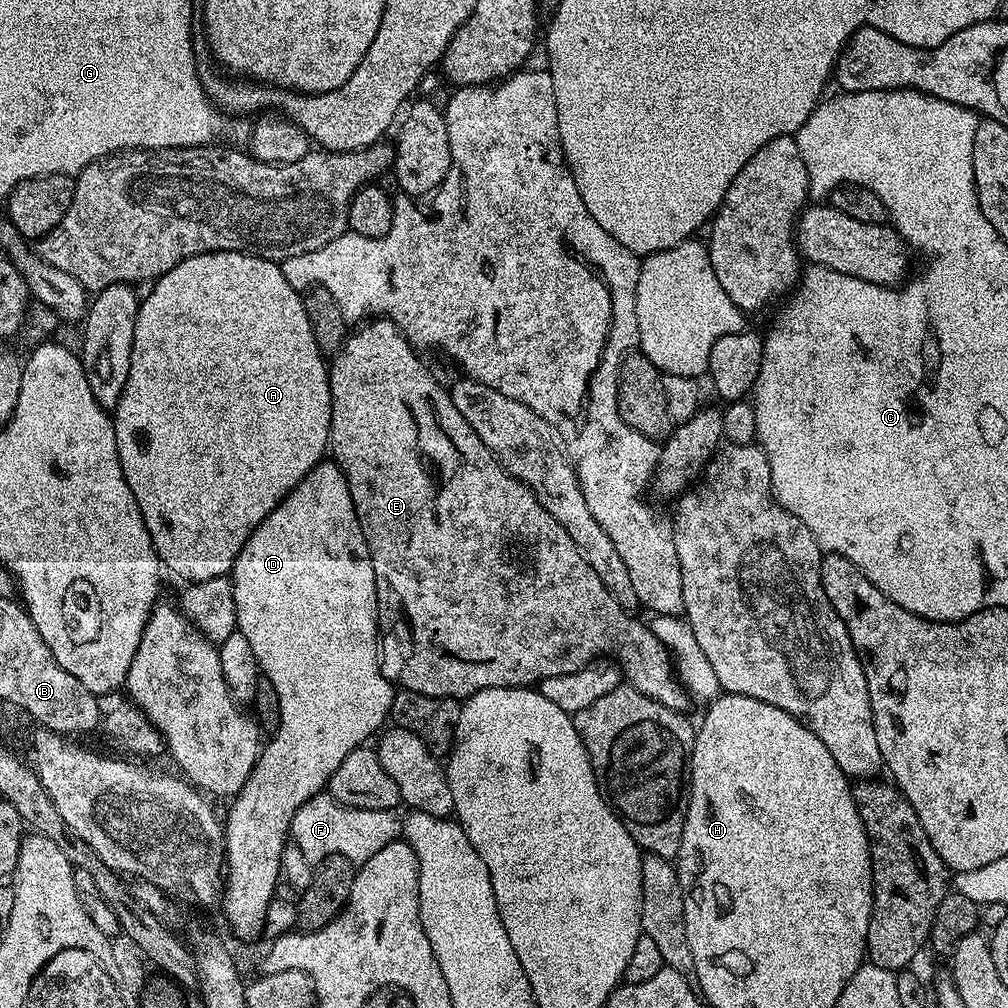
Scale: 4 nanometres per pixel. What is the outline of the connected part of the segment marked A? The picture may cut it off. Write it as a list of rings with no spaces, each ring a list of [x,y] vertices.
[[[207,252],[186,258],[166,274],[159,276],[148,293],[143,293],[140,309],[134,322],[134,342],[130,354],[130,374],[126,378],[126,390],[114,409],[116,441],[122,474],[142,510],[146,530],[154,542],[154,550],[160,556],[163,567],[168,568],[184,582],[197,584],[210,578],[228,576],[234,562],[246,546],[250,534],[277,508],[294,486],[325,459],[330,448],[328,427],[332,417],[332,395],[328,381],[329,365],[325,353],[320,351],[310,326],[310,318],[304,309],[304,297],[282,274],[279,263],[245,252]]]

